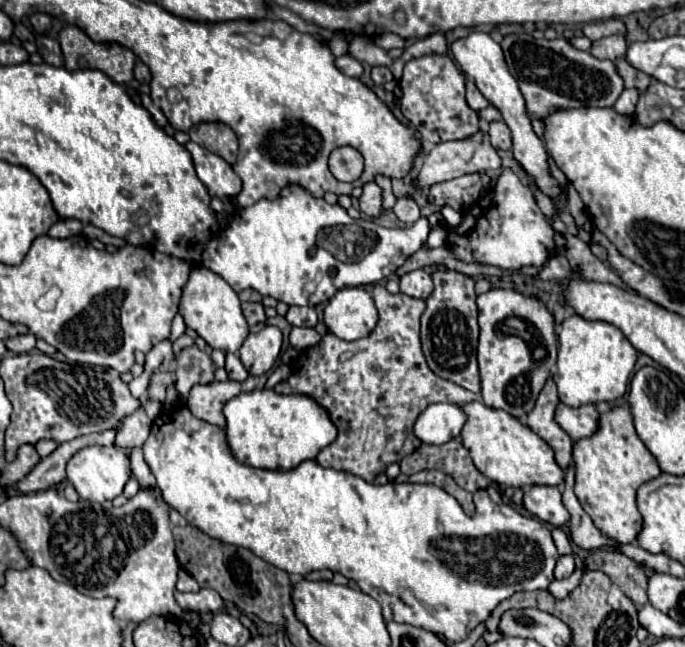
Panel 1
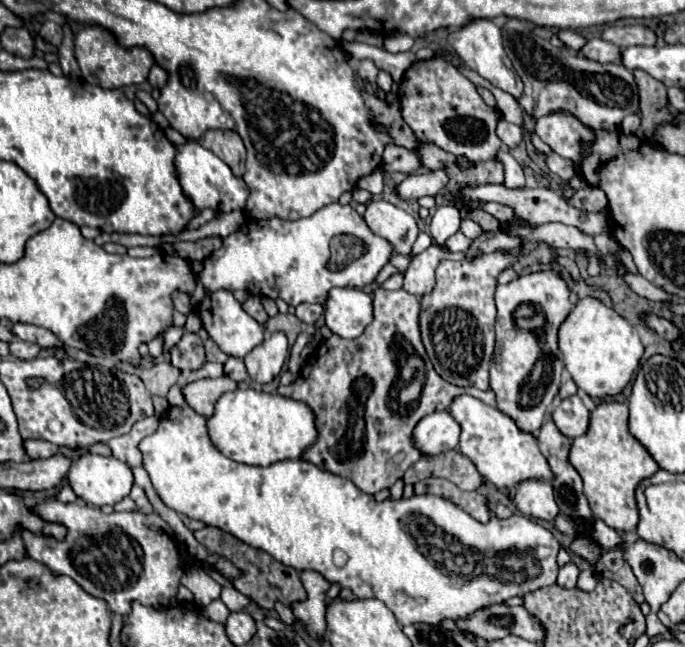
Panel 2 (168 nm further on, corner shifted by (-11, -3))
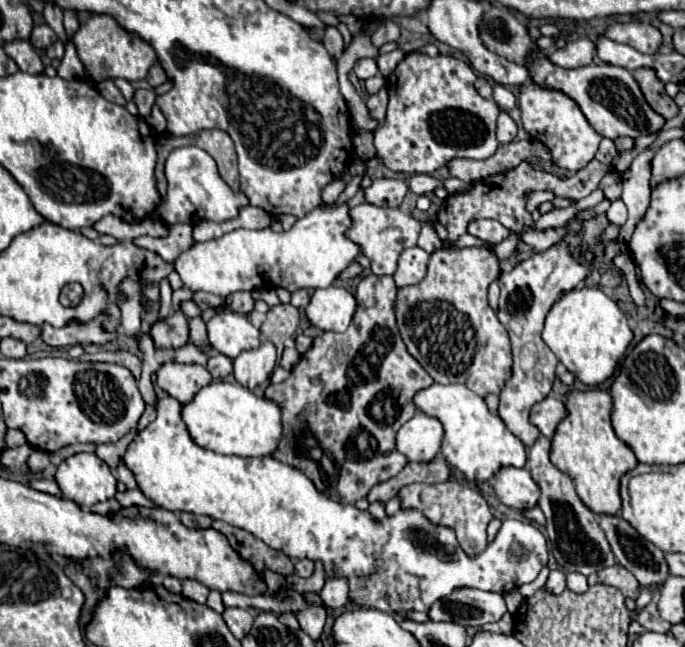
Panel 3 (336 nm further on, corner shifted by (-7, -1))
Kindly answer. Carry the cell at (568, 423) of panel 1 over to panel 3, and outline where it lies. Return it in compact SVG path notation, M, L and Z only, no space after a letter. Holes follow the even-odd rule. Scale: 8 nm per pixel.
M546 397L544 401L536 403L530 411L530 423L536 425L540 429L540 433L544 437L552 437L560 419L564 419L566 415L566 407L562 399L554 399L554 397Z

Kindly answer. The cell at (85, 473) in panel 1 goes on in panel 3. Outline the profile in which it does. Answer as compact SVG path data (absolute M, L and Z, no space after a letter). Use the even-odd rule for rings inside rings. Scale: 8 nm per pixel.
M76 453L66 457L56 469L56 483L66 499L76 501L80 507L92 507L98 501L106 501L116 493L116 477L112 475L110 467L96 457L96 453Z

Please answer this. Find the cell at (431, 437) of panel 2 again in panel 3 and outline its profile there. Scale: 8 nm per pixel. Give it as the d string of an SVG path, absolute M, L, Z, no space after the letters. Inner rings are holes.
M416 413L406 421L396 435L396 449L410 461L428 463L440 451L444 429L438 419L424 413Z

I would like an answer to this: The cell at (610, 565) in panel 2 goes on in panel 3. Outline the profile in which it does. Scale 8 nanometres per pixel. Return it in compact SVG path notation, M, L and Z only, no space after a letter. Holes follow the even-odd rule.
M616 563L614 567L606 567L598 573L592 573L588 577L588 583L590 585L596 585L596 583L612 585L620 589L624 597L632 597L632 599L638 597L638 589L640 589L640 583L636 581L636 577L626 567L620 567L620 563Z

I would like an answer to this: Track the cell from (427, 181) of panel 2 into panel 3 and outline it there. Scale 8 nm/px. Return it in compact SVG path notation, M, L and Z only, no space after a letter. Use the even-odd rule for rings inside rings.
M376 179L370 187L364 189L366 203L378 207L398 207L408 191L404 179Z

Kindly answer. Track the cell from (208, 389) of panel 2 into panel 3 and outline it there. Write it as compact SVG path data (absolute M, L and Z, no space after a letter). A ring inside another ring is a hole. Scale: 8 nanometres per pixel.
M164 363L156 371L156 383L168 395L172 395L182 405L188 403L204 385L212 383L212 377L202 365L184 365L184 363Z

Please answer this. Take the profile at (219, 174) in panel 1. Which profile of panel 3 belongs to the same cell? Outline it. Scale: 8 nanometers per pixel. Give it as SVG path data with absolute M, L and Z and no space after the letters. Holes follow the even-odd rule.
M180 147L174 149L164 165L164 175L168 181L166 197L162 197L160 207L156 207L156 215L164 225L176 225L176 223L198 223L202 219L206 221L228 221L238 217L238 211L248 205L248 197L244 193L234 193L218 175L216 161L200 147Z

